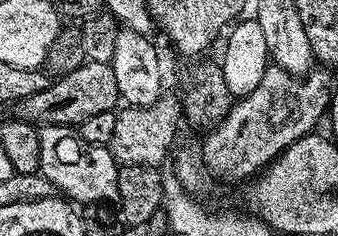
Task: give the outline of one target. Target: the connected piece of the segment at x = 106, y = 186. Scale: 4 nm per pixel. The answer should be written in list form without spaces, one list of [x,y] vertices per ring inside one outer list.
[[[43,125],[38,132],[40,172],[51,184],[54,190],[63,194],[70,202],[77,201],[110,201],[116,203],[119,199],[119,168],[112,151],[106,146],[87,143],[76,128],[67,125]]]

